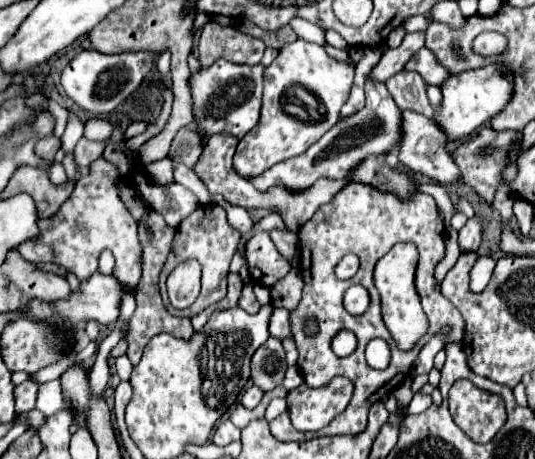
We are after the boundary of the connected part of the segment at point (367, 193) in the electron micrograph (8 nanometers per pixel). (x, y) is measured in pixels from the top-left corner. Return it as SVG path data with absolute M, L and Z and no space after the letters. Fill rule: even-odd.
M350 182L334 196L334 200L330 204L318 208L318 212L300 228L298 236L300 236L300 244L304 244L300 248L302 262L306 262L306 254L310 250L310 270L308 270L306 276L302 276L304 278L304 294L302 294L302 300L300 300L298 308L290 314L292 336L294 336L294 342L296 342L298 352L300 352L298 368L300 368L300 372L304 376L306 386L322 386L322 384L328 384L332 376L342 374L342 376L346 376L346 378L350 378L354 382L356 392L354 392L348 408L342 414L338 414L328 424L328 428L324 428L324 430L318 430L314 434L296 434L296 430L292 428L289 412L286 410L278 418L274 418L270 422L270 432L280 442L292 442L292 440L304 442L304 440L318 438L318 436L358 434L358 432L362 432L366 428L368 408L380 396L390 394L388 390L394 390L404 382L404 378L408 376L408 372L410 372L420 348L424 346L424 342L416 342L416 346L408 354L404 354L396 346L392 334L386 330L386 326L382 322L382 316L380 316L380 294L374 288L372 270L374 270L378 258L382 258L395 244L414 242L418 246L418 252L420 252L420 262L418 262L418 270L416 270L416 288L418 288L418 294L422 298L422 308L424 308L424 314L428 316L428 324L430 324L430 332L426 334L424 340L428 340L442 326L450 324L452 330L450 330L448 342L462 341L465 330L464 319L460 316L457 308L450 304L450 300L446 296L442 296L440 286L436 284L436 278L434 278L434 268L446 254L444 222L442 222L442 218L438 214L434 198L428 196L428 194L418 192L416 196L410 194L408 198L402 200L398 194L388 192L388 190L378 190L372 184ZM350 252L356 254L362 260L360 272L350 280L338 280L336 274L334 274L336 262L342 260L342 256L346 256ZM354 284L362 284L370 294L370 308L362 316L352 316L342 306L344 292ZM308 320L318 322L318 332L316 334L306 334L304 332ZM340 330L350 330L358 338L356 352L346 356L346 358L334 358L334 352L330 350L330 342ZM376 336L384 338L392 348L392 362L382 372L372 370L366 364L366 358L364 358L366 344Z

